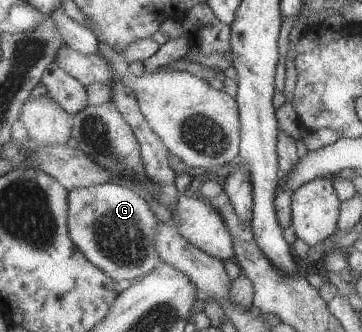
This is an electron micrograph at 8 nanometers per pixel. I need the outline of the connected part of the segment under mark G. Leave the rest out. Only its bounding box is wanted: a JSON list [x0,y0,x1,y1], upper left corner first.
[69,183,162,281]

